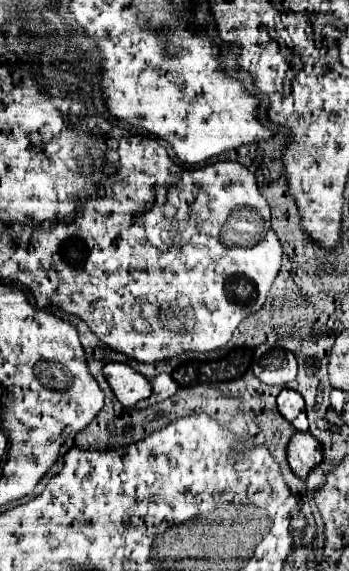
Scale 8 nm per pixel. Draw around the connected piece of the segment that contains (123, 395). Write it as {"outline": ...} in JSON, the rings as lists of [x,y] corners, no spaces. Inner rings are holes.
{"outline":[[[109,362],[109,364],[105,364],[103,374],[105,374],[111,390],[115,392],[117,400],[127,408],[135,406],[139,400],[149,398],[149,394],[151,394],[149,380],[127,364]]]}

